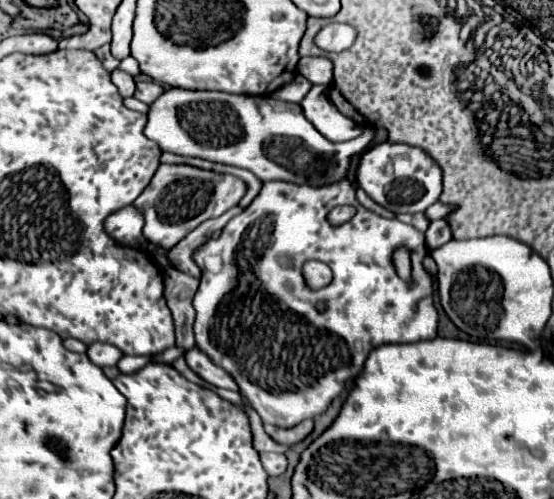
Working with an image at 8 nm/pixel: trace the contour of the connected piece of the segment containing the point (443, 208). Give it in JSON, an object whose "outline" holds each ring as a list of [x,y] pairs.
{"outline":[[[435,203],[431,205],[431,209],[427,209],[427,217],[433,221],[433,219],[443,219],[447,217],[447,213],[451,213],[451,209],[455,209],[453,205],[445,205],[445,203]]]}

